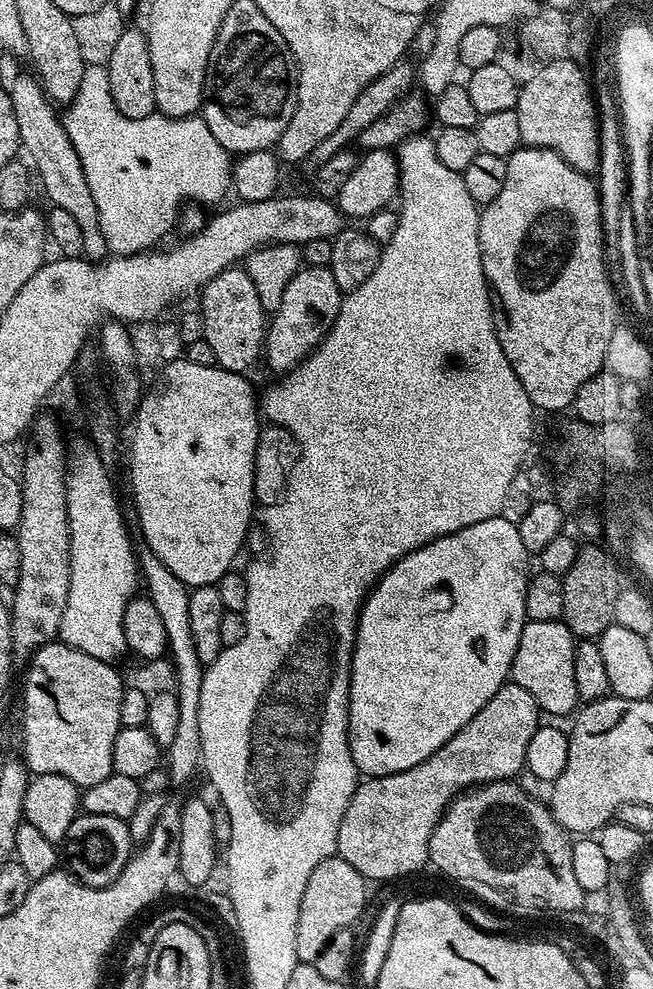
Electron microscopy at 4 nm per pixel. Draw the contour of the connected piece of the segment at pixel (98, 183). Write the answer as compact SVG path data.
M89 63L85 67L82 86L72 103L63 109L62 119L66 134L70 134L70 142L74 142L74 150L78 150L94 206L98 206L98 222L109 253L132 256L136 252L155 249L159 245L156 243L178 224L183 200L201 205L216 204L227 194L228 183L231 180L233 183L233 157L214 138L203 115L170 117L153 114L141 120L126 118L118 106L114 106L114 98L110 98L110 78L103 63Z

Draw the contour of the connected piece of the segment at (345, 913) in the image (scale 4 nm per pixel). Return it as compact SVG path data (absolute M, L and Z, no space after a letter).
M338 855L326 858L314 866L302 894L302 906L298 906L298 939L294 941L296 959L301 964L315 964L318 954L338 934L338 930L352 928L355 920L364 912L368 900L368 888L364 876Z

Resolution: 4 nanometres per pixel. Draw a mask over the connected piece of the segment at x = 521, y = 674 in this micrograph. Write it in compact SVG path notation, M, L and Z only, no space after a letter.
M563 619L550 622L528 620L525 623L522 638L518 638L518 650L514 654L510 680L511 683L522 686L522 690L526 690L526 694L530 694L530 698L534 698L541 713L548 715L549 712L552 716L569 715L568 717L571 717L577 711L578 705L581 703L578 686L574 686L574 650L577 643L577 637L572 635L572 631L568 629Z

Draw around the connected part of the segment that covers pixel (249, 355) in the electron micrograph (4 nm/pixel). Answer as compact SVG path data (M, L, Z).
M240 266L228 268L204 287L198 299L204 327L203 340L214 349L216 364L231 372L247 373L247 368L254 367L256 359L261 359L266 339L266 311L250 274Z

